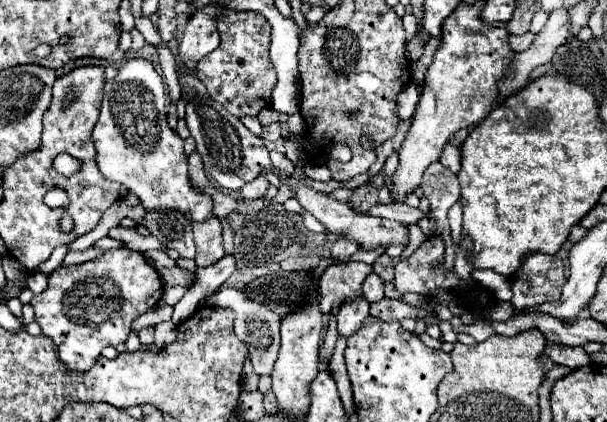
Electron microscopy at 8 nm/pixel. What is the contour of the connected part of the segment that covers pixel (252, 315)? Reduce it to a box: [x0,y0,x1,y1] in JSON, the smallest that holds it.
[205,287,281,375]

